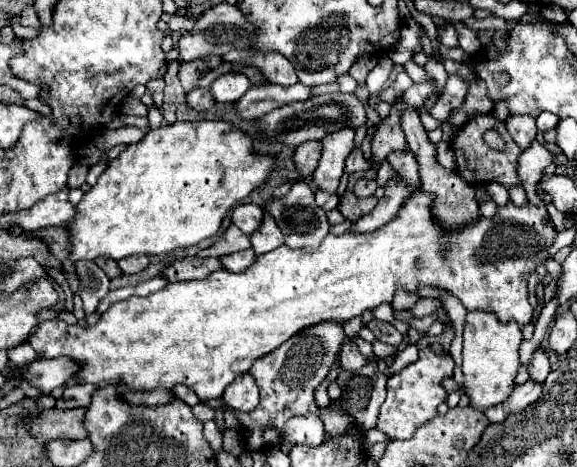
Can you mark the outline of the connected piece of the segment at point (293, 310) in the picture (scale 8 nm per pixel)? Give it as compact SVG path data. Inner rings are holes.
M418 192L418 194L410 196L408 202L400 208L400 212L398 212L398 216L396 216L394 220L390 220L386 226L382 226L382 228L378 228L376 232L370 232L370 234L352 234L352 232L344 232L342 236L332 236L332 234L328 234L316 250L290 250L288 246L280 246L280 248L276 248L276 250L272 250L272 252L260 254L260 256L256 258L256 262L254 262L246 272L236 274L236 272L228 272L228 270L222 268L222 270L212 272L212 274L210 274L208 278L204 278L204 280L174 282L174 284L168 284L164 290L154 292L154 294L148 294L148 296L144 296L144 298L140 298L140 296L132 296L132 298L128 298L128 300L116 302L116 304L112 304L112 306L100 316L100 320L98 320L96 324L86 326L84 332L82 332L82 324L74 324L74 326L70 326L70 324L66 324L66 322L62 322L62 320L58 320L58 318L56 318L56 320L40 322L40 324L36 326L36 330L34 330L34 334L30 336L28 344L36 350L36 354L40 354L40 356L46 358L46 360L50 360L50 358L60 358L60 356L68 356L68 358L72 358L72 360L80 366L80 370L78 370L76 374L72 374L72 378L74 378L78 384L122 382L122 384L128 386L130 390L156 390L156 388L168 388L168 390L172 390L174 386L184 384L184 386L192 388L192 390L198 394L200 400L206 400L206 398L220 398L222 392L224 392L224 388L226 388L236 376L240 376L242 372L248 372L250 366L254 364L254 360L258 360L258 358L262 358L264 354L272 352L272 350L278 348L282 342L286 342L290 336L294 336L296 332L300 332L300 330L304 330L304 328L308 328L308 326L312 326L312 324L324 322L324 320L346 322L346 320L350 320L350 318L354 318L354 316L362 316L362 312L366 312L366 310L374 310L376 306L380 306L380 304L384 304L384 302L390 304L390 302L392 302L392 296L394 296L394 290L396 290L396 284L402 284L402 286L404 286L406 290L410 290L410 292L416 292L418 282L420 282L420 284L426 284L426 286L440 286L440 288L452 292L452 294L466 306L466 310L484 310L484 312L492 312L492 314L496 314L496 318L498 318L500 322L504 322L504 324L510 322L510 320L514 320L514 322L520 324L520 326L528 324L528 322L532 320L532 306L530 306L530 302L528 302L526 278L528 278L528 274L536 268L536 264L544 264L544 262L546 262L546 252L548 252L548 248L550 248L550 244L552 244L552 240L554 240L554 236L556 236L556 230L554 230L552 224L548 224L548 226L542 224L542 220L548 216L546 208L544 208L544 206L532 206L532 204L528 204L528 206L514 206L512 202L508 202L504 208L498 206L498 212L496 212L496 216L494 216L492 220L480 218L480 220L474 222L472 226L464 226L462 230L456 230L454 234L444 234L444 232L436 226L436 222L432 220L432 216L430 216L430 204L432 204L432 200L434 200L434 198L432 198L430 194L426 194L426 192ZM418 258L420 258L420 262L422 262L420 268L416 266L416 260L418 260Z

